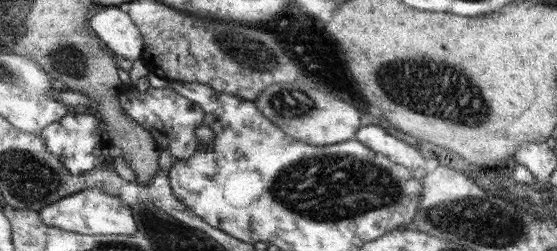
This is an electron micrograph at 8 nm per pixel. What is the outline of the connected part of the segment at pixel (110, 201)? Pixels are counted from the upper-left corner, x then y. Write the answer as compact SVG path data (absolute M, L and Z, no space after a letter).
M92 187L86 191L80 191L76 195L70 195L60 202L45 208L40 215L45 224L50 227L63 228L83 235L136 235L139 234L138 222L133 210L128 203L118 199L114 195L108 195L98 187Z

